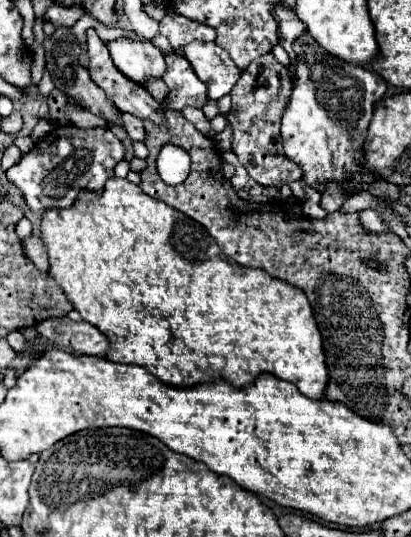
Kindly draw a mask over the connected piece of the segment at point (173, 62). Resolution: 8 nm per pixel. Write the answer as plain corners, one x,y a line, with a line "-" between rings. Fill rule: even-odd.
166,52
164,60
168,66
162,74
162,80
168,86
168,100
162,106
174,110
180,110
184,106
202,108
208,100
206,84
202,84
194,70
190,70
190,62
186,62
186,58
178,52

